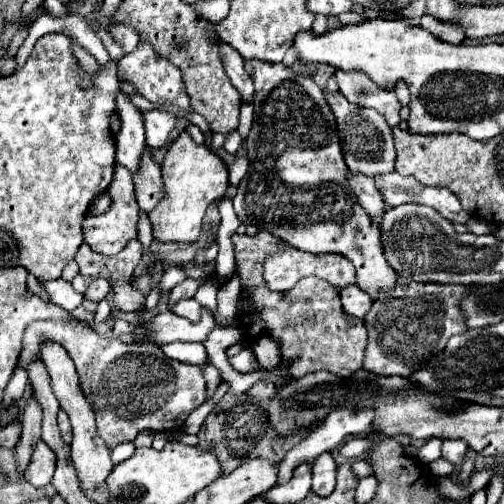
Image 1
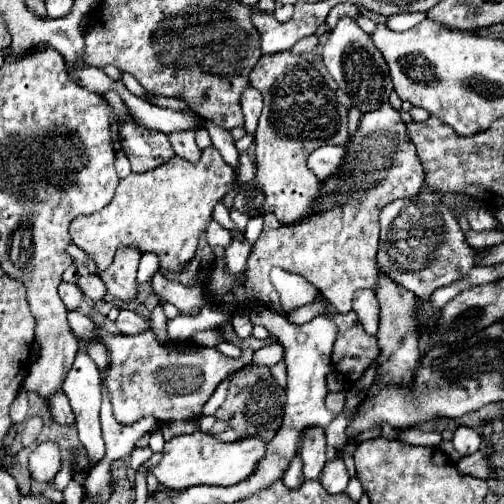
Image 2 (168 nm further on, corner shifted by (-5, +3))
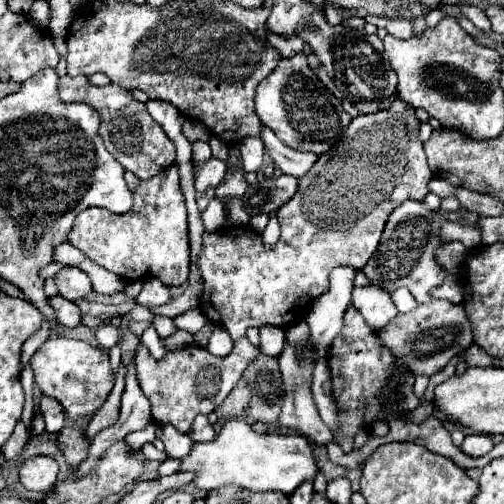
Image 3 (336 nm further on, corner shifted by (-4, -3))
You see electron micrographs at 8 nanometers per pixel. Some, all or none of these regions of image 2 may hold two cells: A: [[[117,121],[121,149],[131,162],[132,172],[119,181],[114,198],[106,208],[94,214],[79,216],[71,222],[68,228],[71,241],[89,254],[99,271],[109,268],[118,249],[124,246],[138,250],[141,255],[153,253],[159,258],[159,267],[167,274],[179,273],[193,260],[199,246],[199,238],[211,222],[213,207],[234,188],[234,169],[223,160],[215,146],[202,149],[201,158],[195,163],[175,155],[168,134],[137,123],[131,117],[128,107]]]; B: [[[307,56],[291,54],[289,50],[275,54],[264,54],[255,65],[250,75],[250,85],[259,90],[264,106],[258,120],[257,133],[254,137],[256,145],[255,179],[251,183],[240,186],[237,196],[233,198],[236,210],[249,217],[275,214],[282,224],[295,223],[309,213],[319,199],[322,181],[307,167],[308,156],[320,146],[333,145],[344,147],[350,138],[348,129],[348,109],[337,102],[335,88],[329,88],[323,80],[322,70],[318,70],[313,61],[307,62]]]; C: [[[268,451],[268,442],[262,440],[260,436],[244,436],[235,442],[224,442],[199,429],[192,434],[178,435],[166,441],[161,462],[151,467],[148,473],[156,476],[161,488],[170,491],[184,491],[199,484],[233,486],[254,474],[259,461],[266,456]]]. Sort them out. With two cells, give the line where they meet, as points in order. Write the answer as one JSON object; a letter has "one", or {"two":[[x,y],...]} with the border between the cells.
{"A":{"two":[[174,155],[148,171],[132,172]]},"B":"one","C":"one"}

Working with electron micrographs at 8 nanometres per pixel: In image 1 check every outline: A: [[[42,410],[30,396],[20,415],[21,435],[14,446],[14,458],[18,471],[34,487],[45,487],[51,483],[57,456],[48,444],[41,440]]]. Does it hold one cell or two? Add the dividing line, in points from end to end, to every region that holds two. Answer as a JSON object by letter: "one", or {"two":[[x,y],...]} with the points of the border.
{"A":{"two":[[41,440],[33,446],[23,473]]}}

